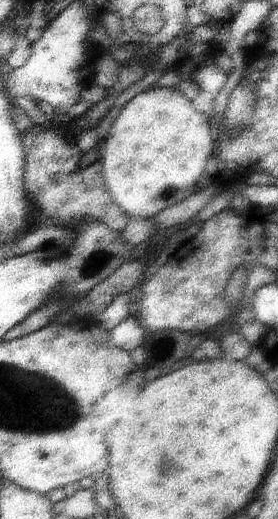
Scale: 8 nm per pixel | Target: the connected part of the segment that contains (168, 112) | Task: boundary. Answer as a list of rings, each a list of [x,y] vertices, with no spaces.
[[[150,87],[120,109],[120,115],[114,119],[106,135],[106,143],[100,153],[104,183],[126,217],[156,217],[160,211],[196,193],[196,183],[204,175],[212,149],[214,139],[210,133],[210,117],[196,111],[194,103],[188,101],[176,87]]]

